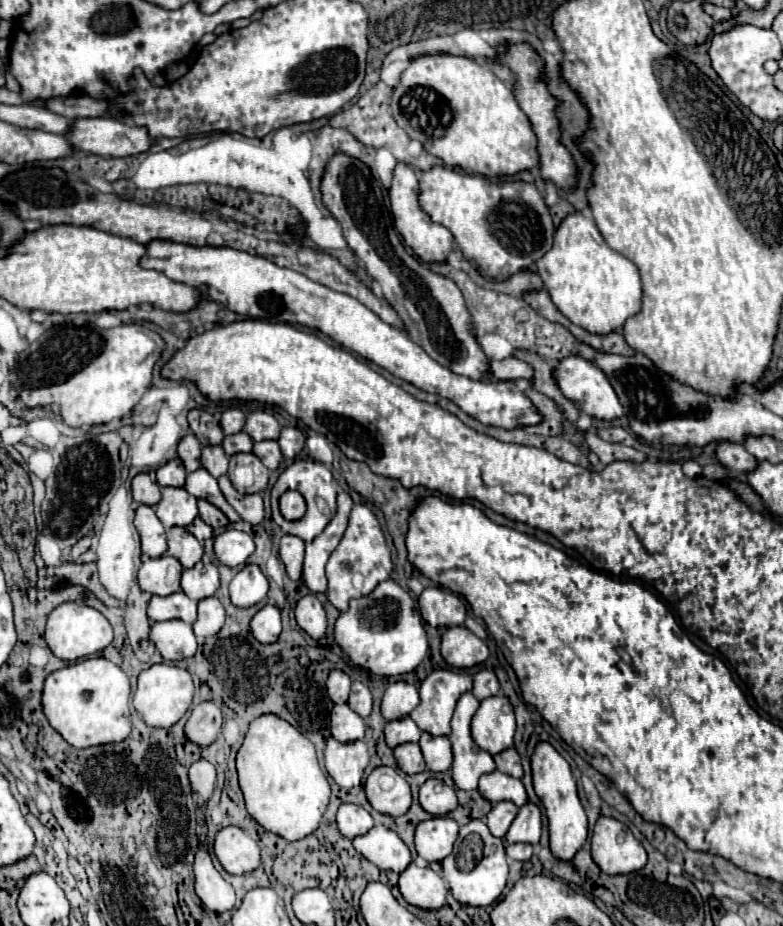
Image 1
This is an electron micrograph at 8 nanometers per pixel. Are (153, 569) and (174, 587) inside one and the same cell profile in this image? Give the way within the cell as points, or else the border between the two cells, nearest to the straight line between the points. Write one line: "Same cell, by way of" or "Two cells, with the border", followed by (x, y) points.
Same cell, by way of (171, 587)

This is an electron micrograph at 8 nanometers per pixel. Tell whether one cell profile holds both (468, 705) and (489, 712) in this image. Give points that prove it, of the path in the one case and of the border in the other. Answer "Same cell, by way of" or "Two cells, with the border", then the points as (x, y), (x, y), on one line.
Two cells, with the border (481, 702), (480, 708), (472, 717), (472, 737), (480, 749), (487, 751), (493, 756)

